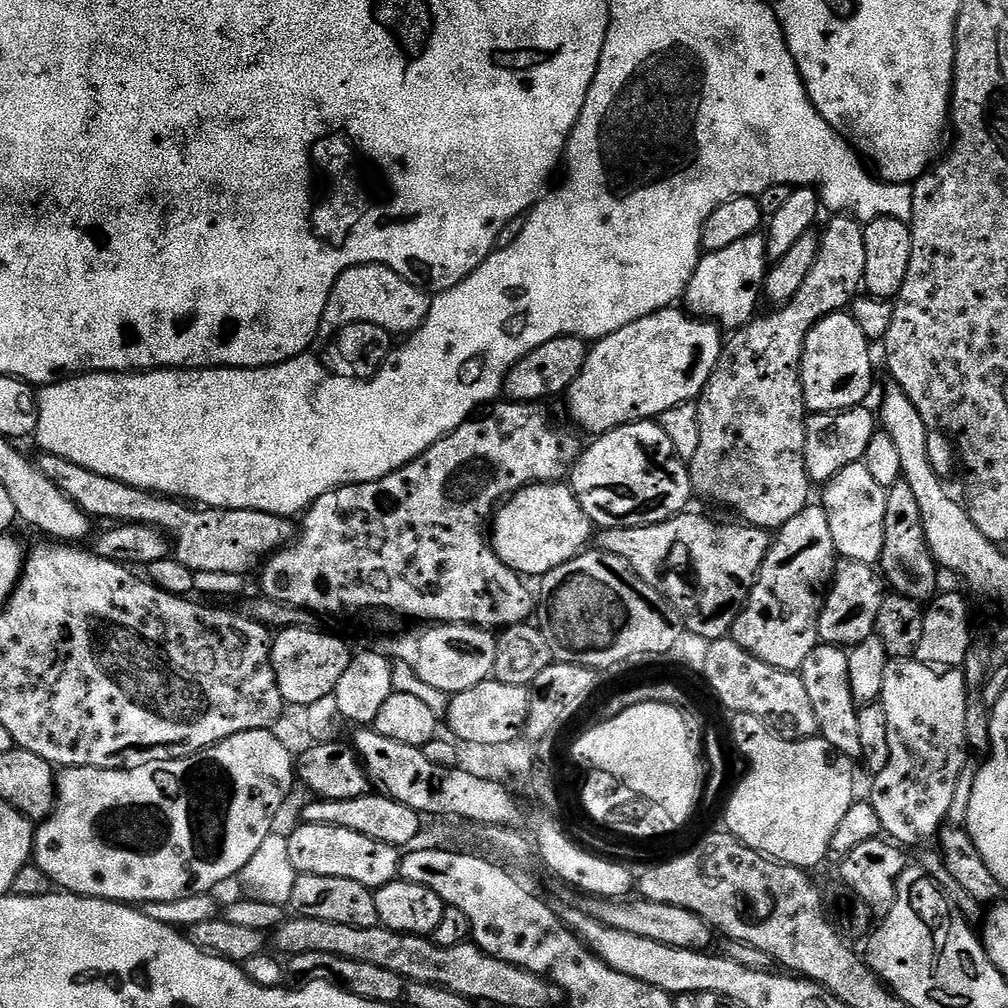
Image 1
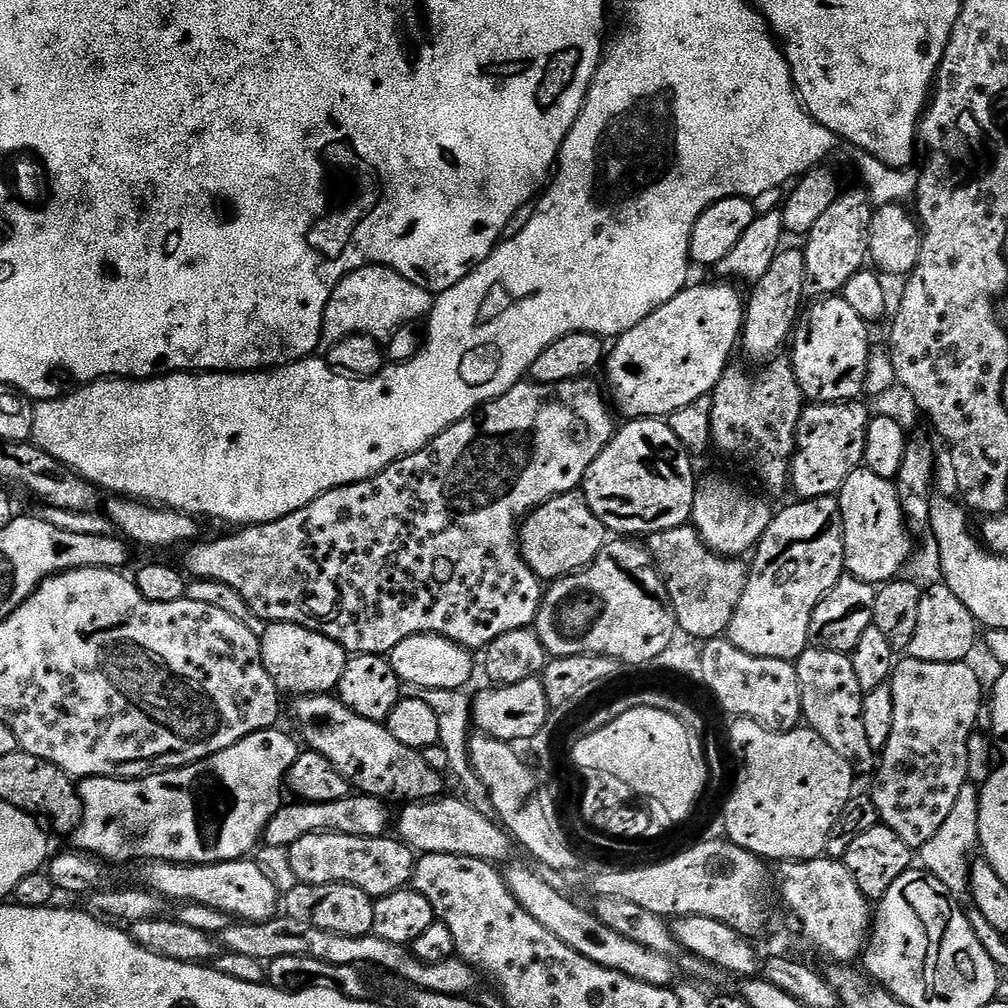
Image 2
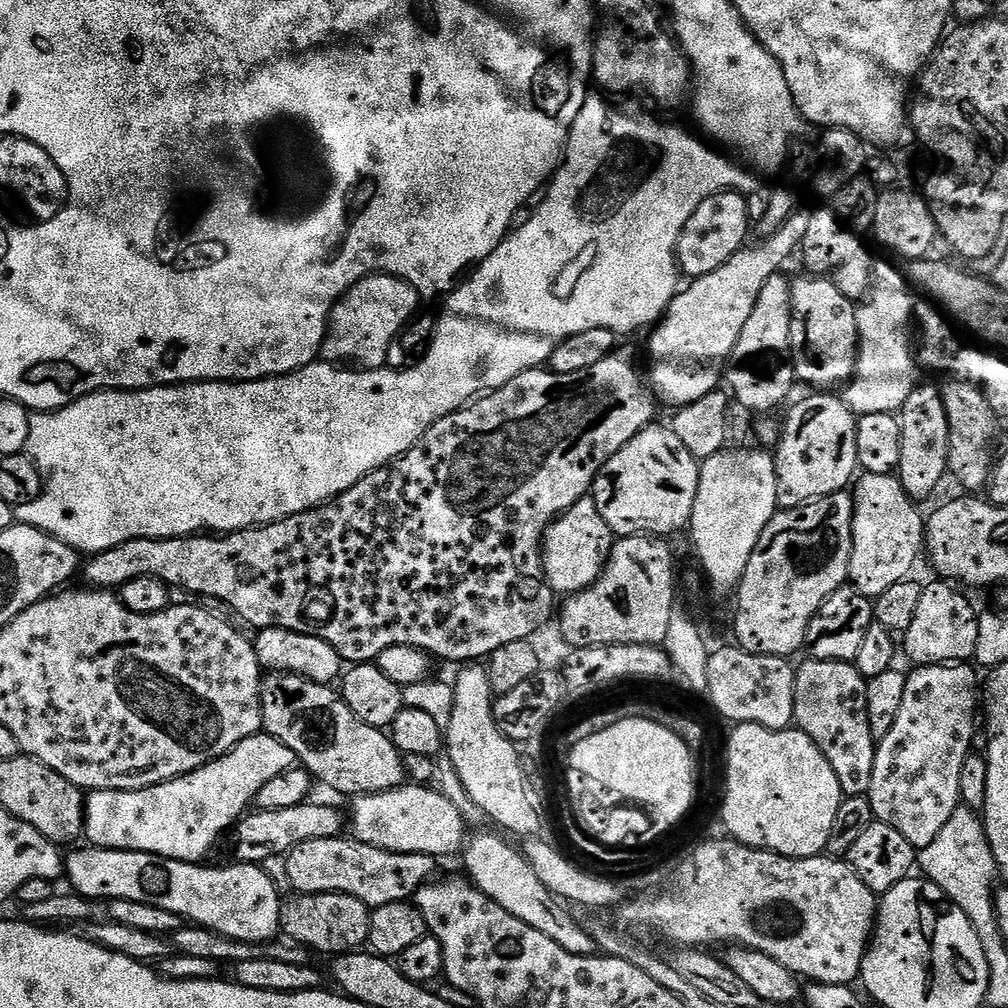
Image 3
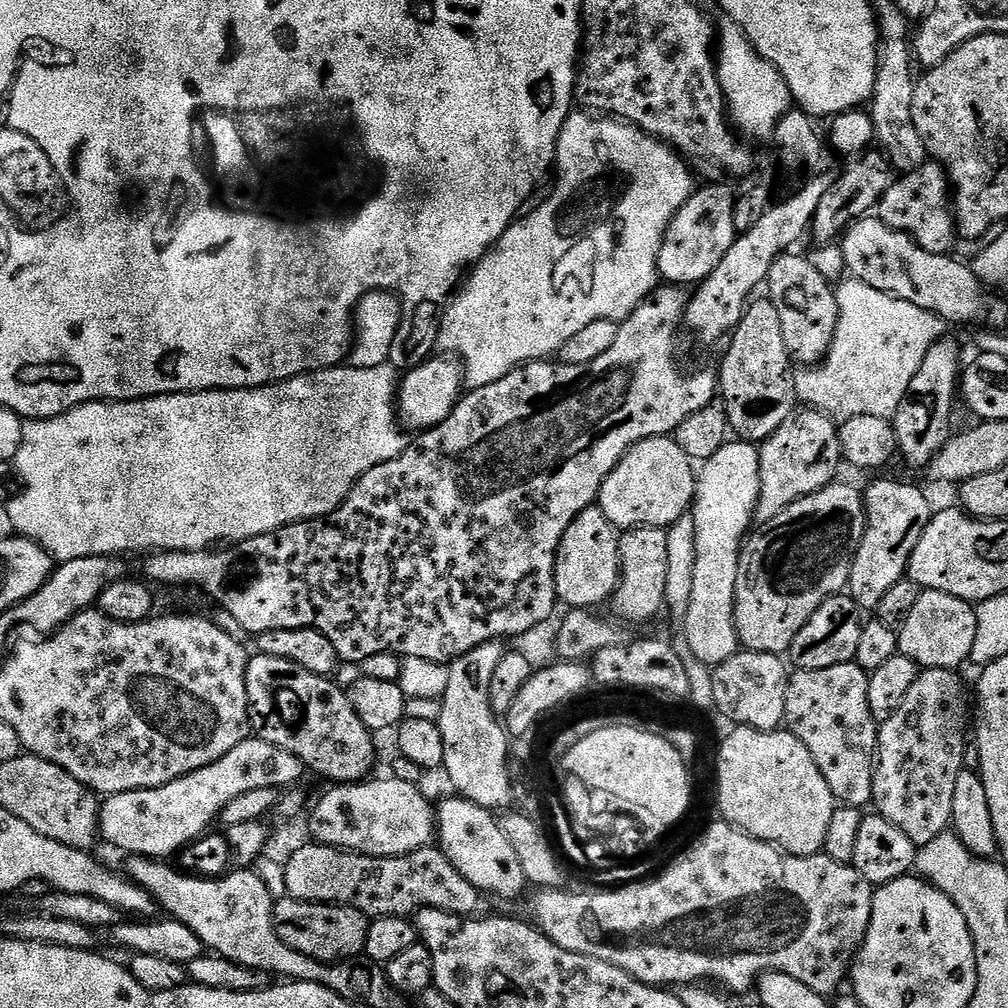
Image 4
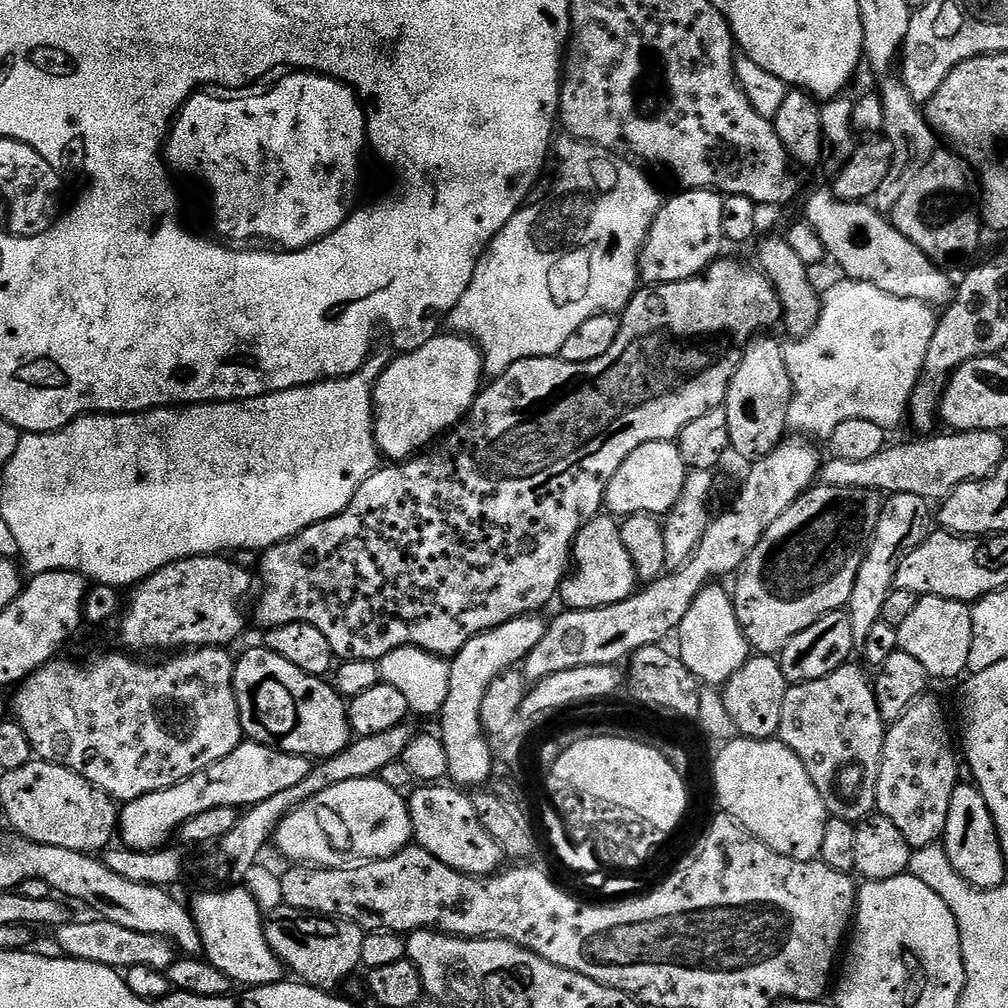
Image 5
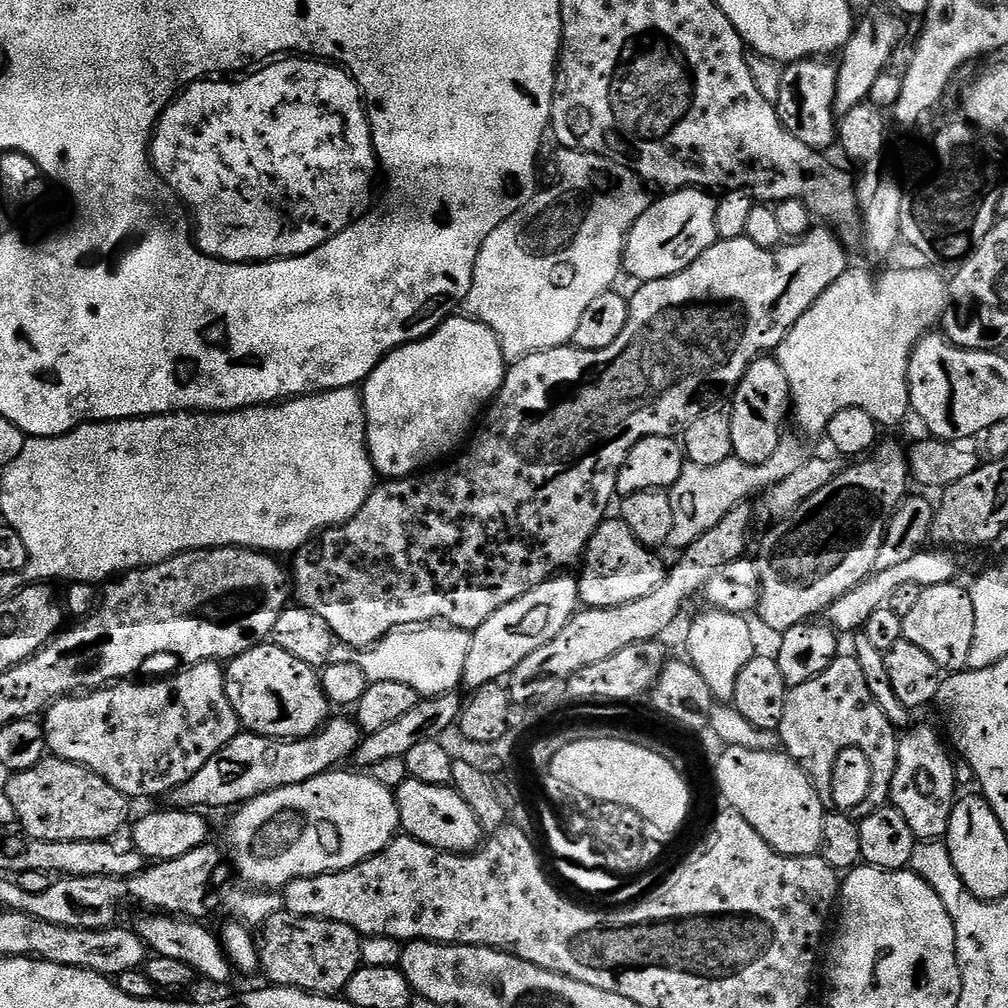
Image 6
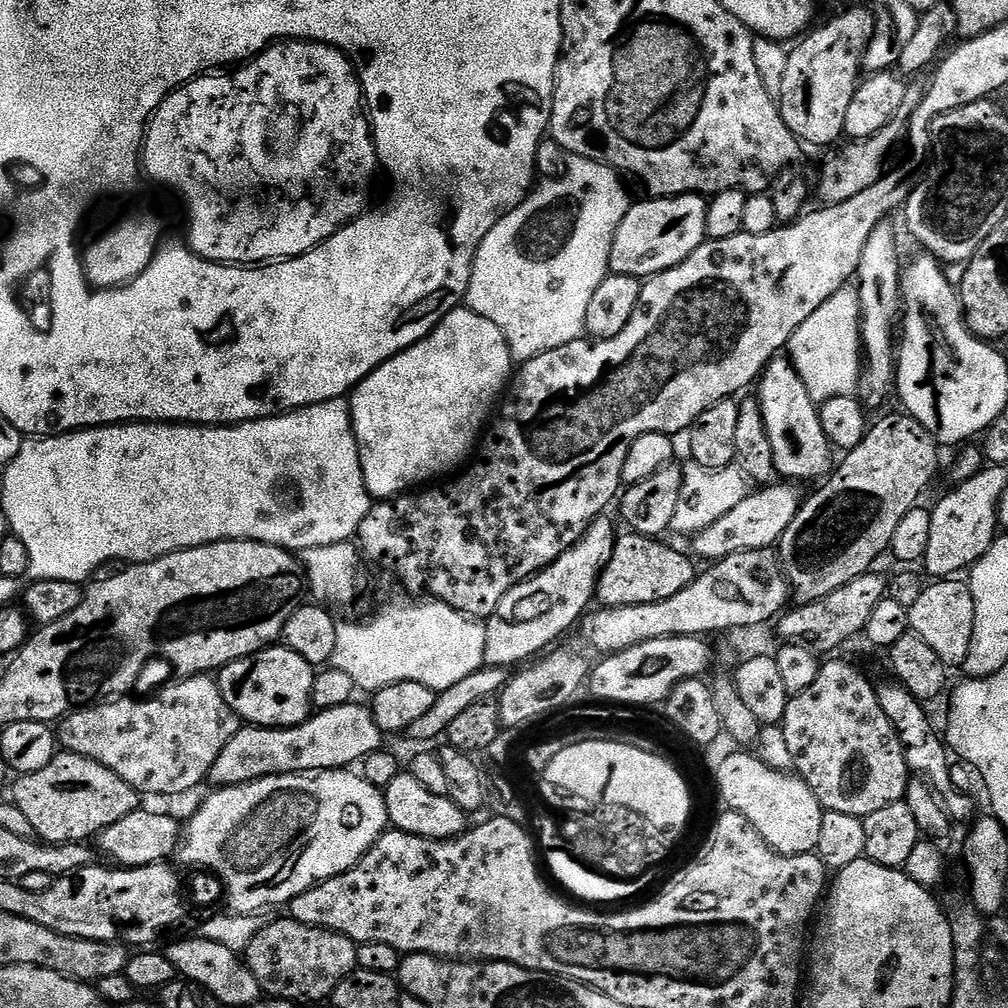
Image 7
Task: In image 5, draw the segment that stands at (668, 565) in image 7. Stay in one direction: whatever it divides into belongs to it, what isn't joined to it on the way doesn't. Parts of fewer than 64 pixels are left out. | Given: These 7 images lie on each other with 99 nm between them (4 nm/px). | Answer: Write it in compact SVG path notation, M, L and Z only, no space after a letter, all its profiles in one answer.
M601 514L584 523L582 530L576 535L576 541L572 544L572 560L574 561L574 567L564 583L561 584L558 593L559 603L564 603L563 607L565 609L590 610L591 608L610 606L622 602L627 596L637 591L636 567L622 542L620 524L611 515Z

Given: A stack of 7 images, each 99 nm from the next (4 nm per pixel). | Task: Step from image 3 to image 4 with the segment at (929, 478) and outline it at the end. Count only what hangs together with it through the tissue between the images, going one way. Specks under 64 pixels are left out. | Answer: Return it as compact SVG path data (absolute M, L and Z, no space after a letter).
M948 339L935 340L930 350L926 350L926 358L922 358L922 366L918 366L918 374L914 374L910 390L906 390L906 398L902 398L898 410L890 417L899 459L904 459L910 467L920 470L927 469L929 462L954 434L952 407L956 400L958 404L962 363L959 342Z

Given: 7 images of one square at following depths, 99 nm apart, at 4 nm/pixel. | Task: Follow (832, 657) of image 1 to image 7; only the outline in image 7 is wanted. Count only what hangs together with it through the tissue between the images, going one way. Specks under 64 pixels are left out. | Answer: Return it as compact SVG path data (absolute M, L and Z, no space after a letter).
M825 659L820 665L818 678L814 678L814 682L810 682L810 686L806 686L806 690L795 693L789 699L788 705L786 706L786 714L782 721L782 727L786 734L786 747L790 750L790 758L792 759L795 775L799 776L804 783L810 786L810 790L818 798L818 802L825 812L850 814L851 816L863 818L874 814L874 810L882 810L882 806L890 806L894 802L905 799L910 783L910 773L906 766L902 742L898 738L898 734L894 730L890 718L886 718L886 710L882 710L882 706L878 702L878 698L876 697L876 684L873 681L868 681L854 665L847 664L844 660Z

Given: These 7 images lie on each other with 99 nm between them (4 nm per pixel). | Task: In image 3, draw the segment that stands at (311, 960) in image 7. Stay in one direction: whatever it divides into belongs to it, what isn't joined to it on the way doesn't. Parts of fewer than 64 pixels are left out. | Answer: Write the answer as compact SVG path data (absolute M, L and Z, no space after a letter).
M327 892L326 894L292 894L281 903L278 913L278 928L285 932L287 939L297 946L303 946L313 953L325 952L328 958L335 958L341 952L355 952L363 949L370 934L370 918L372 913L361 900L350 894Z

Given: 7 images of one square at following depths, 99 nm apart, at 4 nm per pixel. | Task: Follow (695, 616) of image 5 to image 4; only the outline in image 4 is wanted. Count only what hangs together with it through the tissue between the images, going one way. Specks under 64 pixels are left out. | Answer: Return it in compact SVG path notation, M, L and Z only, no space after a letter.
M733 439L724 444L722 450L714 454L714 458L699 465L696 499L690 509L696 547L694 591L690 594L690 610L684 616L682 627L688 634L686 646L694 656L709 666L726 662L738 650L734 598L740 549L744 547L756 520L761 490L760 450L755 443Z

